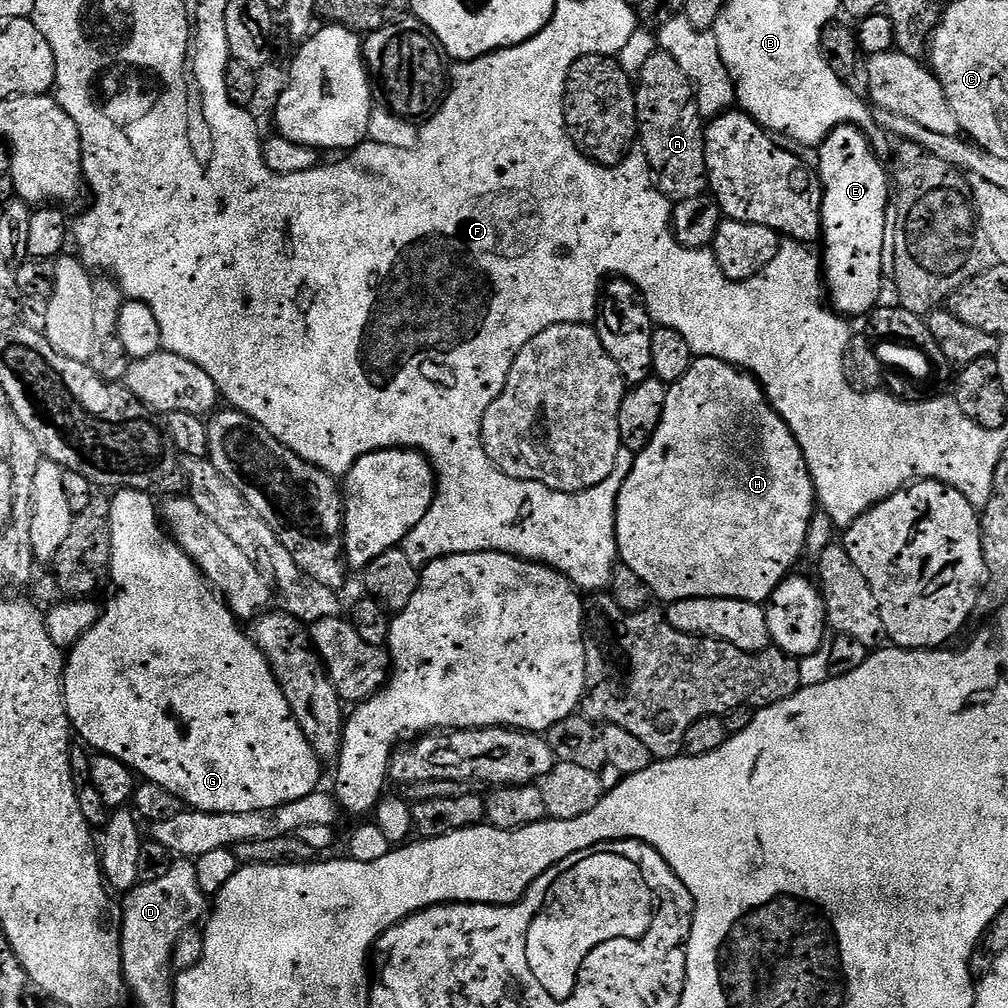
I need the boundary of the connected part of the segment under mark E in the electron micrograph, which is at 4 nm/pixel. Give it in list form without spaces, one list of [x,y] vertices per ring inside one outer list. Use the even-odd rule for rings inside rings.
[[[852,124],[838,126],[818,146],[820,186],[824,189],[824,205],[820,211],[822,221],[822,272],[826,277],[826,292],[830,304],[839,315],[867,317],[881,303],[880,291],[886,276],[886,237],[890,232],[890,172],[882,165],[881,157],[872,149],[864,133]]]

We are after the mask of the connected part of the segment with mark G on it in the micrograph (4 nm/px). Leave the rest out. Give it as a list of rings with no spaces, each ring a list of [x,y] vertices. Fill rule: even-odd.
[[[122,488],[115,493],[116,497],[111,497],[110,500],[110,519],[112,520],[112,546],[110,549],[110,580],[116,583],[116,597],[109,602],[108,605],[103,605],[100,613],[100,618],[95,625],[75,645],[70,648],[66,656],[64,665],[64,705],[68,711],[68,721],[72,723],[75,735],[89,749],[95,750],[97,753],[105,756],[113,756],[123,762],[126,767],[131,768],[137,777],[143,778],[150,783],[156,783],[160,787],[164,787],[169,794],[177,801],[185,800],[189,809],[197,812],[217,812],[218,814],[250,814],[251,812],[261,812],[262,810],[270,810],[274,806],[282,806],[286,802],[298,802],[298,798],[306,798],[311,792],[317,791],[321,787],[320,784],[320,767],[322,761],[316,755],[315,750],[306,742],[304,731],[298,726],[298,722],[294,718],[294,714],[290,710],[290,706],[286,702],[286,694],[282,694],[280,684],[276,681],[276,676],[272,672],[272,667],[268,665],[268,659],[262,654],[262,650],[258,650],[258,646],[253,642],[251,635],[247,631],[244,632],[241,621],[236,618],[231,608],[227,603],[214,591],[211,584],[204,579],[204,573],[197,568],[194,561],[176,545],[175,540],[162,527],[161,517],[158,515],[158,504],[151,495],[145,492],[139,492],[136,488]]]

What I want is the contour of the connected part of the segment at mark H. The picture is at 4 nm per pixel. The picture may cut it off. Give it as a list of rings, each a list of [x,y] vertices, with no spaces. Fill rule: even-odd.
[[[702,356],[693,359],[686,374],[668,388],[664,409],[658,426],[652,431],[647,446],[635,453],[632,468],[624,479],[622,490],[616,503],[616,550],[619,563],[625,564],[651,590],[653,597],[661,596],[664,602],[685,600],[686,598],[730,598],[763,605],[774,594],[774,590],[793,571],[792,568],[805,555],[808,547],[810,522],[818,511],[816,487],[812,485],[812,475],[806,458],[794,438],[794,434],[783,418],[772,409],[764,389],[755,376],[742,368],[722,362],[718,358]]]

